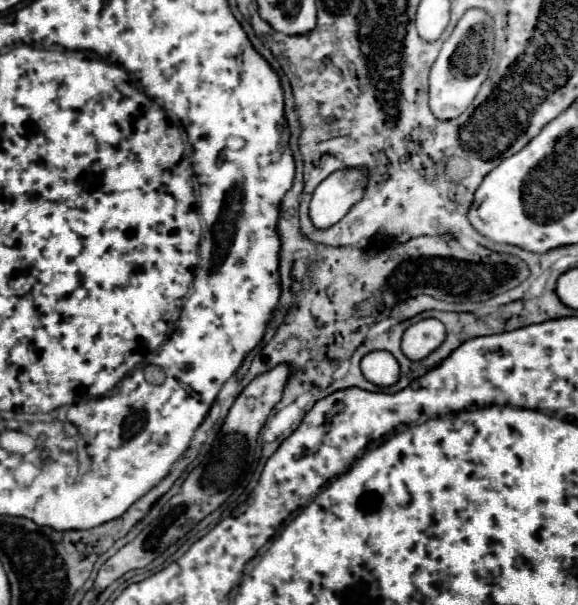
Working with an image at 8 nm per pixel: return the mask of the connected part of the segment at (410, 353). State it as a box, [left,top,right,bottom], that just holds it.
[402,318,446,360]

